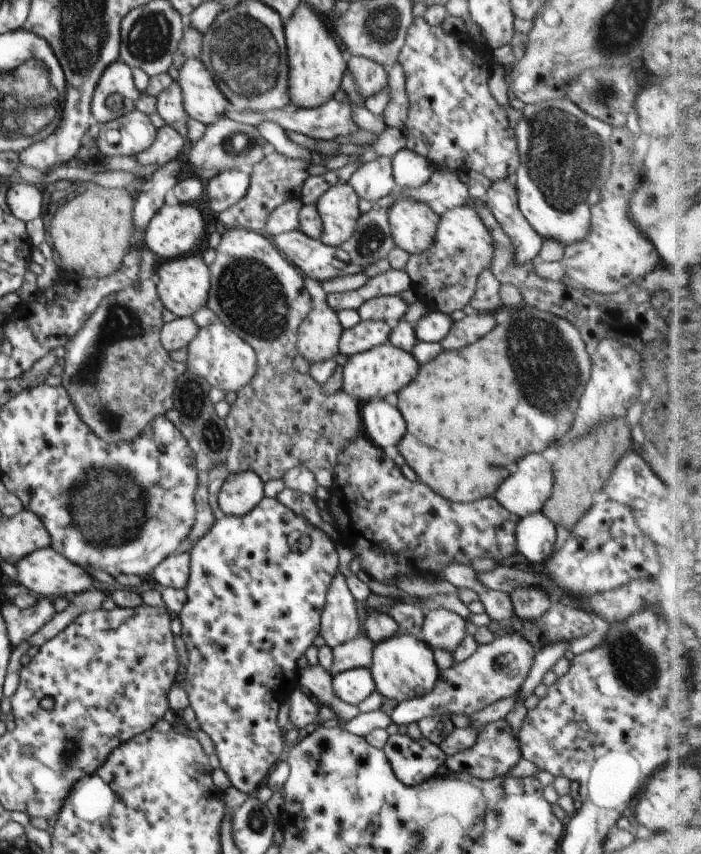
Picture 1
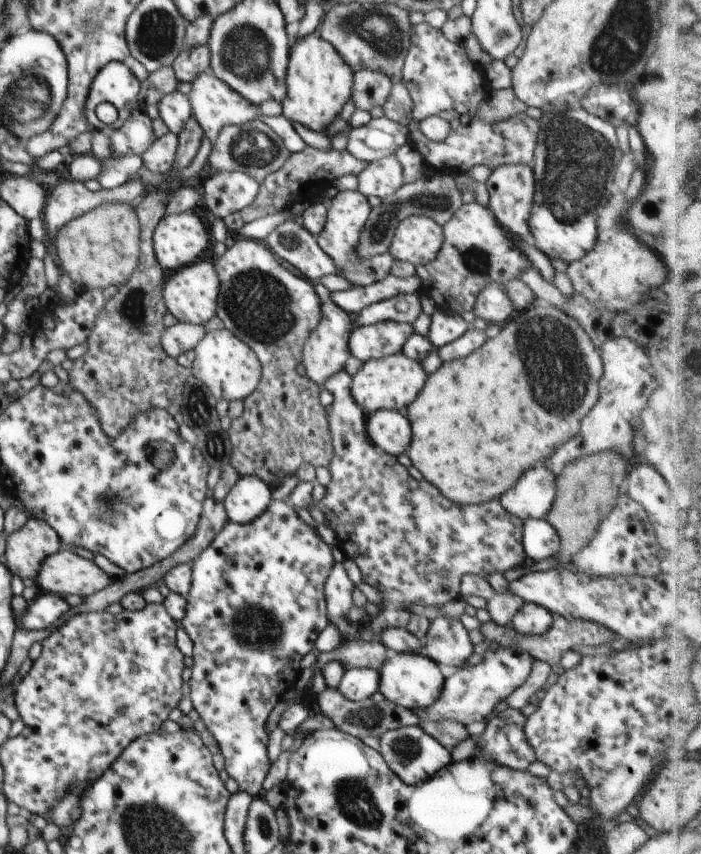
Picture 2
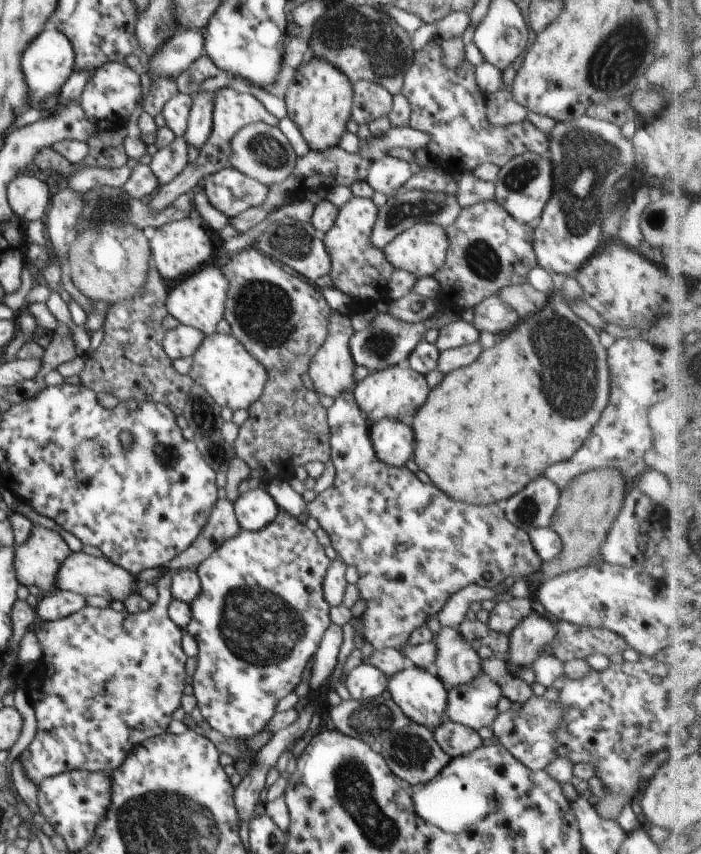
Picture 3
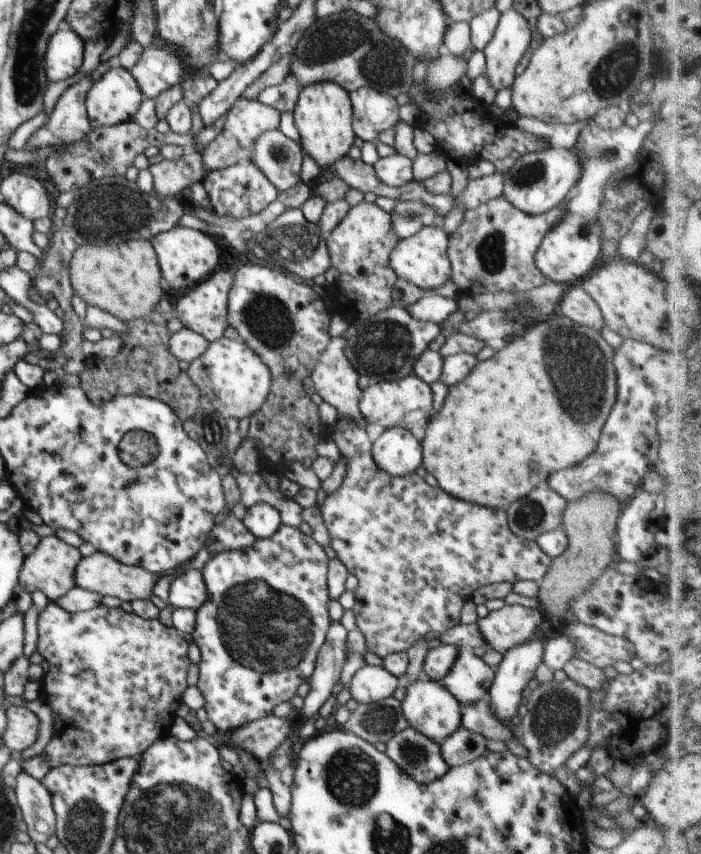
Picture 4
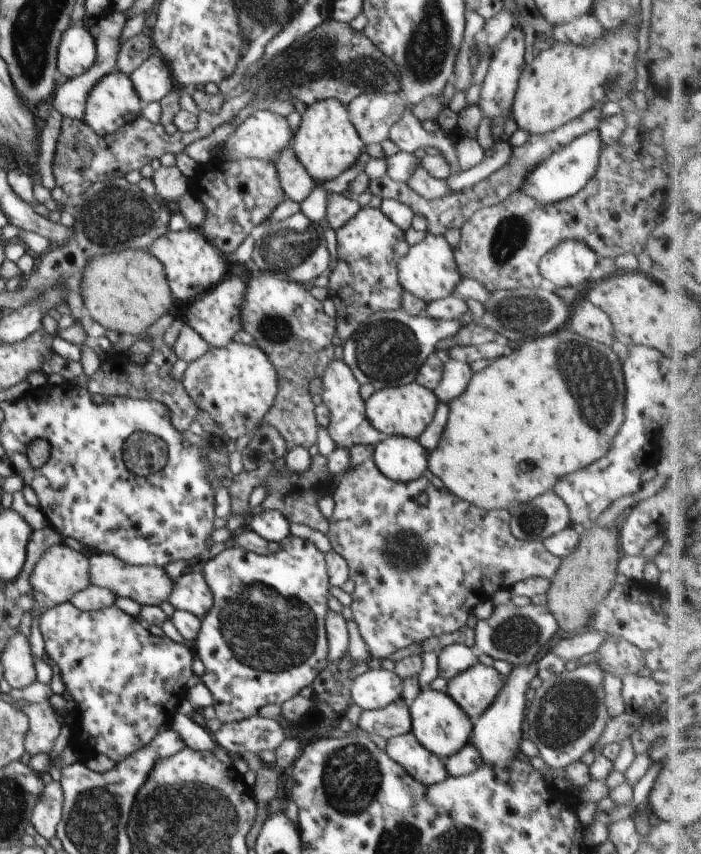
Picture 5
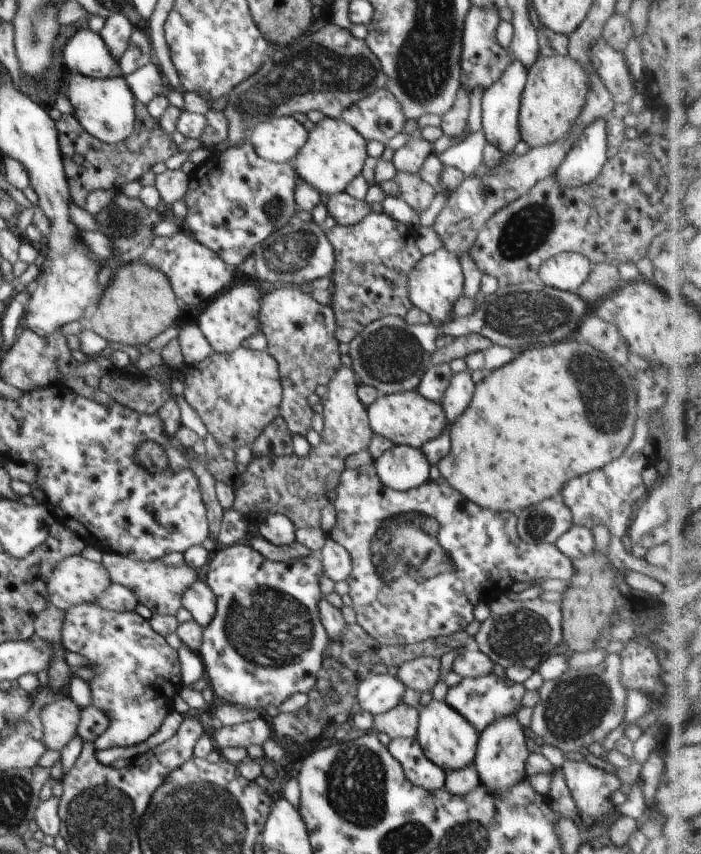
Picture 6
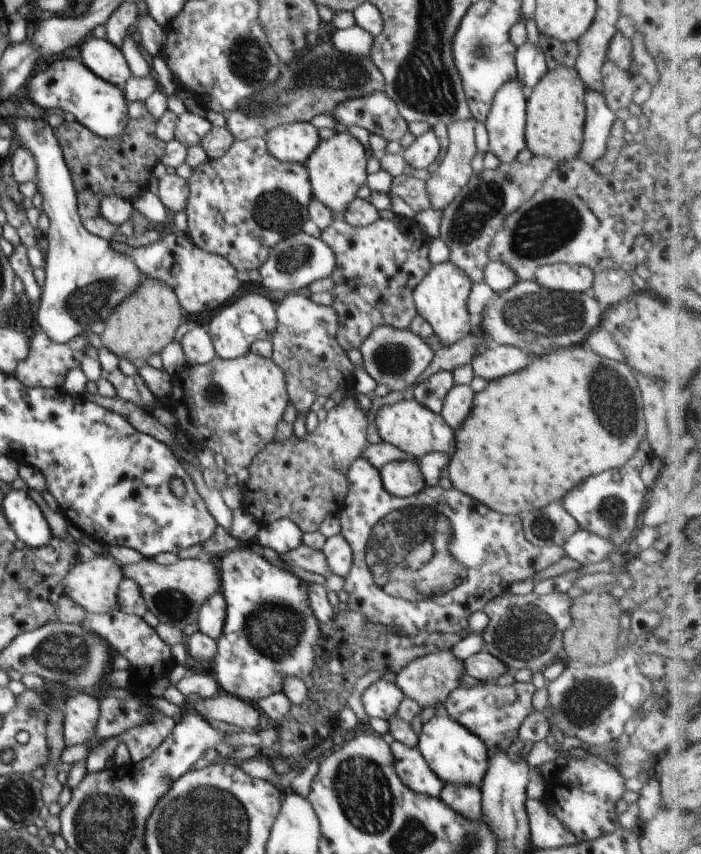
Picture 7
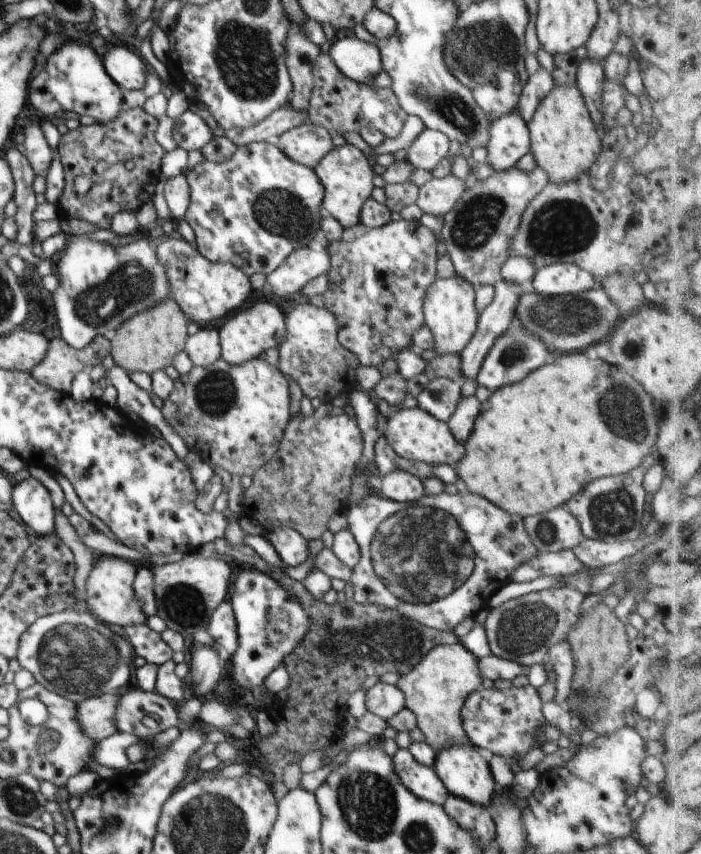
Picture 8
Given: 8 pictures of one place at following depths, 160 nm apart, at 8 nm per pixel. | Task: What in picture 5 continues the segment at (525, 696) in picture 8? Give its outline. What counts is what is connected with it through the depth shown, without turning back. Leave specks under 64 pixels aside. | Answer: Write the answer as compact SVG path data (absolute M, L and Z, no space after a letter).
M478 662L448 681L446 693L474 721L494 703L494 698L502 690L502 686L503 675Z

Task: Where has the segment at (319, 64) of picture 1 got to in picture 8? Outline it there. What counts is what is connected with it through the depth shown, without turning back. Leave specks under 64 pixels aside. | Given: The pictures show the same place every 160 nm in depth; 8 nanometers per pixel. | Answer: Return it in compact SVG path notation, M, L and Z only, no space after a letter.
M352 146L335 147L312 168L324 188L323 206L326 212L334 218L343 228L351 228L360 222L360 210L371 198L374 173L365 153Z

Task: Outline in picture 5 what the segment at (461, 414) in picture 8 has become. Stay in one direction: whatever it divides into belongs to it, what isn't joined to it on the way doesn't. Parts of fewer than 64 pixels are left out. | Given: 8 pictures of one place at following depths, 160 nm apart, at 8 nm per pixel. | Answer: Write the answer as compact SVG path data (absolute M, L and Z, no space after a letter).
M451 359L450 362L444 364L440 385L433 392L439 401L449 404L466 390L472 376L470 364Z

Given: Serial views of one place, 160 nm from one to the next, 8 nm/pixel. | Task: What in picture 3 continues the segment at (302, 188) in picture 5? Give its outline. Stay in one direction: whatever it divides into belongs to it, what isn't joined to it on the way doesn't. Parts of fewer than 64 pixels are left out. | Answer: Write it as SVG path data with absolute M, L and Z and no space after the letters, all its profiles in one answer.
M258 122L250 124L234 134L230 140L230 164L232 168L240 170L242 174L255 179L257 182L270 187L288 178L294 170L297 155L294 153L286 136L277 128Z

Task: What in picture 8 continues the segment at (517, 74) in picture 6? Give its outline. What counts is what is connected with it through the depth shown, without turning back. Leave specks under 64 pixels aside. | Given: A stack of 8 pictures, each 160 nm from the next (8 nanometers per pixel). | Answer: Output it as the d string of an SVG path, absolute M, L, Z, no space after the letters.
M515 110L491 121L486 163L494 170L506 171L515 167L522 156L531 152L527 123Z

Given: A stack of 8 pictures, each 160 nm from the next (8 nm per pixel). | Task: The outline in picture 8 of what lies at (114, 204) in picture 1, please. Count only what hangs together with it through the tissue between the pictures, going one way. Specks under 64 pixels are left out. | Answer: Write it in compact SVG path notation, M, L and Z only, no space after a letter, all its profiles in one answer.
M171 297L160 300L160 304L154 304L154 308L134 314L114 330L116 335L110 340L114 363L127 372L146 372L150 375L156 370L164 371L166 366L172 365L176 354L184 351L184 344L189 336L189 323Z

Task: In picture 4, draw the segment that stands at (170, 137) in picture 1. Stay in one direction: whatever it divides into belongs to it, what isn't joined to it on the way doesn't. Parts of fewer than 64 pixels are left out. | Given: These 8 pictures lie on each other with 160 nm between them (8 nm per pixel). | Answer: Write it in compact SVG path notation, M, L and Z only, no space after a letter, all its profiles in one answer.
M189 148L180 160L164 159L148 169L153 176L153 194L158 197L180 195L193 182L202 181L206 174L202 154Z

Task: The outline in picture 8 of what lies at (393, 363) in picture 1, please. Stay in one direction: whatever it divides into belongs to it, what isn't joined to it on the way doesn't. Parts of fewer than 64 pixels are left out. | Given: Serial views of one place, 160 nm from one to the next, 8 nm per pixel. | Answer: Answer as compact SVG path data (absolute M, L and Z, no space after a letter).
M408 407L388 415L383 435L388 445L407 460L424 462L430 465L448 464L456 471L456 464L464 457L464 445L456 441L446 422L437 420L422 408Z

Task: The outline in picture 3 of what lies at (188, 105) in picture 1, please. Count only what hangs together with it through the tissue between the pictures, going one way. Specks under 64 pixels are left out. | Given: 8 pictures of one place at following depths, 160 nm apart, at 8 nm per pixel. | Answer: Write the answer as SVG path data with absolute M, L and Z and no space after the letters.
M221 88L220 90L215 90L212 94L214 94L214 102L212 102L212 104L214 104L214 106L212 106L212 133L206 144L200 149L200 156L198 156L194 166L180 172L180 174L171 182L168 182L168 184L160 185L157 192L145 201L146 210L160 212L160 210L168 208L178 196L200 188L206 176L230 167L230 140L234 138L234 134L236 134L238 130L258 122L268 124L269 126L278 126L279 124L278 118L272 116L272 114L262 106L262 102L259 102L252 96L251 92L240 93L229 88Z

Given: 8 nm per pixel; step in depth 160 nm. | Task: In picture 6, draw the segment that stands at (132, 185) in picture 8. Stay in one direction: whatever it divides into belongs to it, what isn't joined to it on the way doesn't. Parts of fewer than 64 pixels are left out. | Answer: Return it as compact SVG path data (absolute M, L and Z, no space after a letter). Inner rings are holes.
M135 102L136 130L130 140L130 150L128 142L114 143L110 145L94 138L84 127L76 120L74 115L65 114L55 122L58 136L59 147L64 163L67 181L70 187L71 200L81 209L85 208L87 196L95 190L113 190L120 192L124 184L139 180L144 172L150 170L158 162L166 162L170 156L179 152L173 145L170 135L167 135L160 126L159 120L156 120L146 108L143 102ZM74 154L80 154L84 157L82 166L74 163Z

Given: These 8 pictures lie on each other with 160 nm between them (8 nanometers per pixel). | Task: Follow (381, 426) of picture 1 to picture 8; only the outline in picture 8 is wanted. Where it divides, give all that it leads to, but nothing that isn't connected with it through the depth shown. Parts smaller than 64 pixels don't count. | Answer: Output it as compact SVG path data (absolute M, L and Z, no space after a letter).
M401 469L381 476L378 490L388 500L403 504L419 501L422 496L425 496L423 481L413 473Z

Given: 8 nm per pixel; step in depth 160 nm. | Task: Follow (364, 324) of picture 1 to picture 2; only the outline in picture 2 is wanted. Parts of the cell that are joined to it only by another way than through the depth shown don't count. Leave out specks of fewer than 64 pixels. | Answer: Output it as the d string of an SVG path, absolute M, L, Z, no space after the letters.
M385 321L371 326L356 325L349 339L350 354L364 362L402 351L404 342L413 334L413 327L407 323Z

